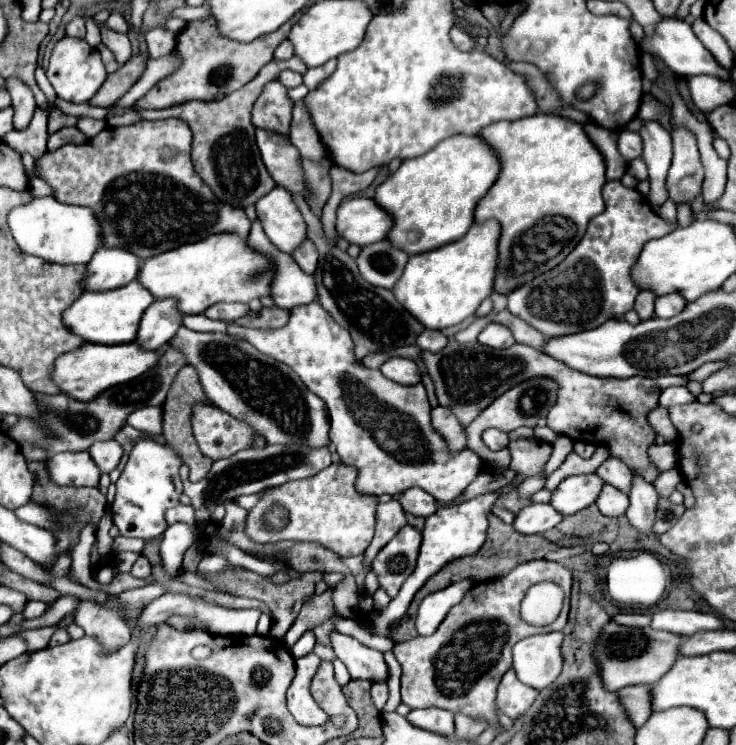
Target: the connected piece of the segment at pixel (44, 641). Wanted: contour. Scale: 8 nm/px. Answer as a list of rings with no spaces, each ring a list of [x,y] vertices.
[[[50,626],[34,630],[20,631],[18,635],[24,637],[28,651],[35,652],[48,646],[50,638],[57,629],[56,626]]]

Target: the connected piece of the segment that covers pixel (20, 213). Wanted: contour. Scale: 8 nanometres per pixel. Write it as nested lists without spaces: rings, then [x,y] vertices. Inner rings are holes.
[[[32,198],[30,204],[18,206],[8,214],[8,224],[10,224],[12,236],[18,242],[22,252],[38,256],[48,262],[56,262],[56,264],[88,264],[92,260],[94,252],[102,246],[102,226],[100,226],[98,218],[94,216],[94,210],[86,208],[86,206],[60,204],[56,198]]]

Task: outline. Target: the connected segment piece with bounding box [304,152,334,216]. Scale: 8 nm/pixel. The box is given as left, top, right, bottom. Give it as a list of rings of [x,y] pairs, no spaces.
[[[326,152],[324,158],[320,160],[320,164],[318,164],[318,162],[312,162],[312,160],[310,160],[310,162],[304,160],[304,174],[308,176],[310,186],[316,190],[314,200],[308,202],[310,208],[312,208],[312,212],[314,212],[316,216],[322,214],[322,206],[324,206],[324,202],[326,202],[328,196],[330,196],[330,176],[328,176],[328,172],[330,172],[332,164],[334,164],[334,162],[330,160],[328,152]]]

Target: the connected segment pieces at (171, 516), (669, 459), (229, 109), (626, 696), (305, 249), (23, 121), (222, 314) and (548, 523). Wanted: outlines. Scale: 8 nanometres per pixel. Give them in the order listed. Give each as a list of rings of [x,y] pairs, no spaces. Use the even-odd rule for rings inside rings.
[[[176,506],[176,508],[172,508],[172,510],[166,512],[166,520],[168,520],[168,524],[184,522],[194,525],[196,523],[195,510],[192,506]]]
[[[666,442],[662,446],[652,446],[650,452],[648,452],[654,460],[654,464],[664,472],[664,470],[670,470],[670,468],[676,468],[678,466],[678,460],[680,460],[680,454],[678,454],[678,444],[676,442]]]
[[[292,56],[290,60],[270,60],[254,80],[250,80],[244,88],[238,92],[222,98],[222,100],[212,100],[212,102],[184,102],[178,106],[170,106],[164,110],[138,110],[138,114],[146,120],[158,120],[158,118],[180,118],[184,120],[192,132],[194,132],[194,142],[192,142],[192,164],[200,178],[214,190],[214,194],[238,208],[246,208],[248,204],[254,204],[260,196],[268,194],[276,182],[272,176],[268,176],[268,170],[262,164],[260,150],[256,146],[254,138],[254,126],[250,120],[250,110],[256,98],[262,94],[262,88],[276,80],[282,70],[294,70],[304,74],[308,68],[306,64],[298,58]]]
[[[628,686],[618,690],[618,696],[630,716],[630,720],[640,728],[652,714],[652,694],[650,686]]]
[[[306,240],[294,254],[292,258],[296,260],[296,264],[306,272],[306,274],[314,274],[316,266],[318,266],[318,252],[316,252],[316,246]]]
[[[8,80],[8,92],[12,96],[12,108],[14,108],[14,128],[24,130],[32,114],[36,110],[36,100],[32,96],[32,90],[24,86],[20,80]]]
[[[214,304],[210,306],[204,314],[212,320],[222,320],[222,322],[232,322],[242,316],[246,316],[250,308],[246,304]]]
[[[528,504],[514,520],[514,528],[520,534],[544,534],[564,520],[552,504]]]

